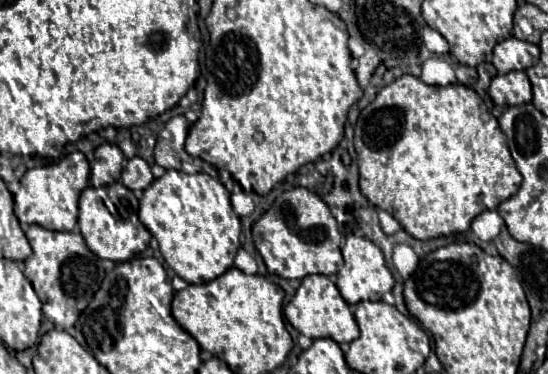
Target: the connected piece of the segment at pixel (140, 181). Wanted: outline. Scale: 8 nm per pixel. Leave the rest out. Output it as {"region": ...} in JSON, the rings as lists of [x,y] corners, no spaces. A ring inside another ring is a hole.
{"region":[[[135,156],[123,168],[121,180],[129,190],[145,190],[153,182],[153,174],[151,174],[149,164],[143,158]]]}

